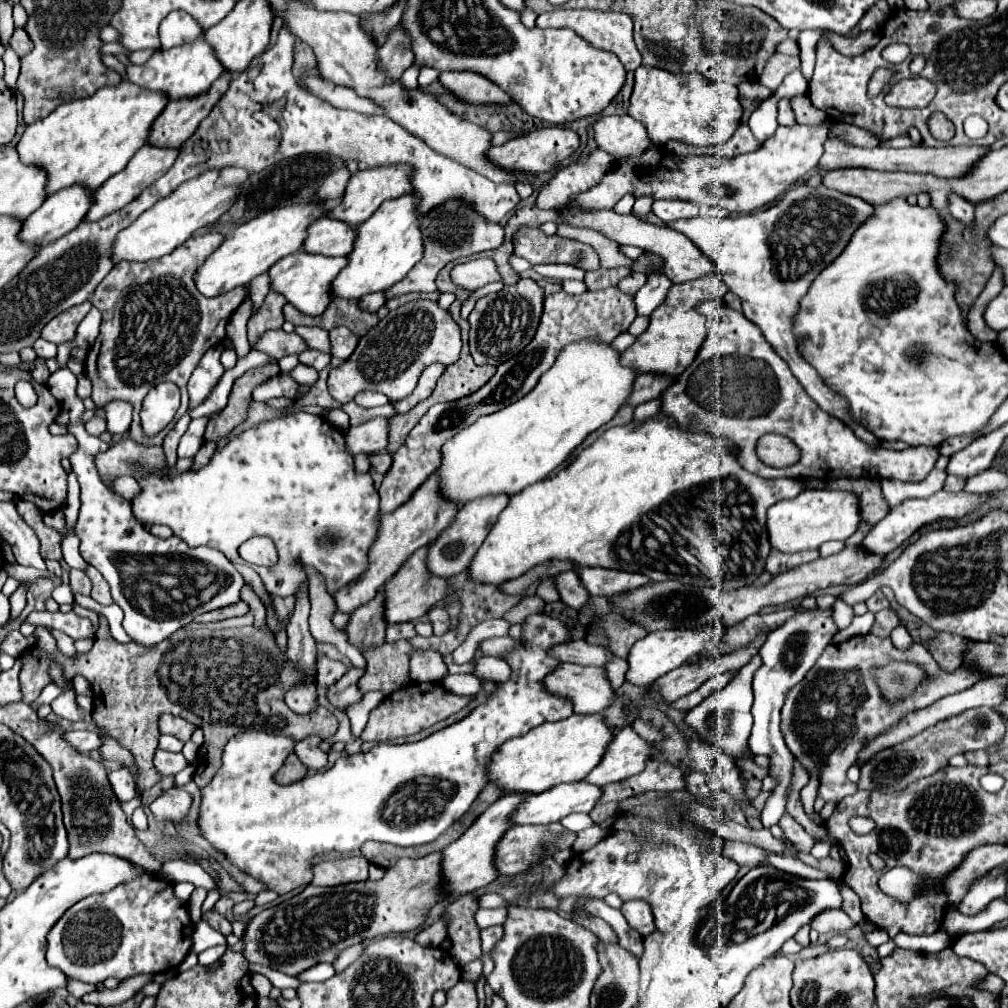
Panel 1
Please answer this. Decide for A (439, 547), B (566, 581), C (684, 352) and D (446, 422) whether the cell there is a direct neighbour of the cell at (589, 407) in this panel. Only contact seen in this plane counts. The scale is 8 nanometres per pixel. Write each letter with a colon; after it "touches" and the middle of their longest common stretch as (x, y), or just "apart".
A: touches (485, 496)
B: apart
C: touches (628, 365)
D: touches (519, 398)

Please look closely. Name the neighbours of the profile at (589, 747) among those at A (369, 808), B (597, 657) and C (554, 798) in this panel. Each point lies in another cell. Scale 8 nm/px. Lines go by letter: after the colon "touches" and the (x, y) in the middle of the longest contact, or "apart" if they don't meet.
A: touches (520, 735)
B: apart
C: touches (556, 785)

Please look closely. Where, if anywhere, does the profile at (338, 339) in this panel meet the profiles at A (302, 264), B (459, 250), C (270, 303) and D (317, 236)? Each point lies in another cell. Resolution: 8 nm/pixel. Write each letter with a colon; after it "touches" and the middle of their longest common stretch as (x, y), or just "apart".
A: apart
B: apart
C: apart
D: apart

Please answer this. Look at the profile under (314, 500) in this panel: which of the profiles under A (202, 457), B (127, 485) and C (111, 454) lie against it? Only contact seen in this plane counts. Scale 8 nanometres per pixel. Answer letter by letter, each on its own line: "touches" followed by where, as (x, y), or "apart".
A: touches (206, 463)
B: touches (138, 484)
C: touches (147, 468)

